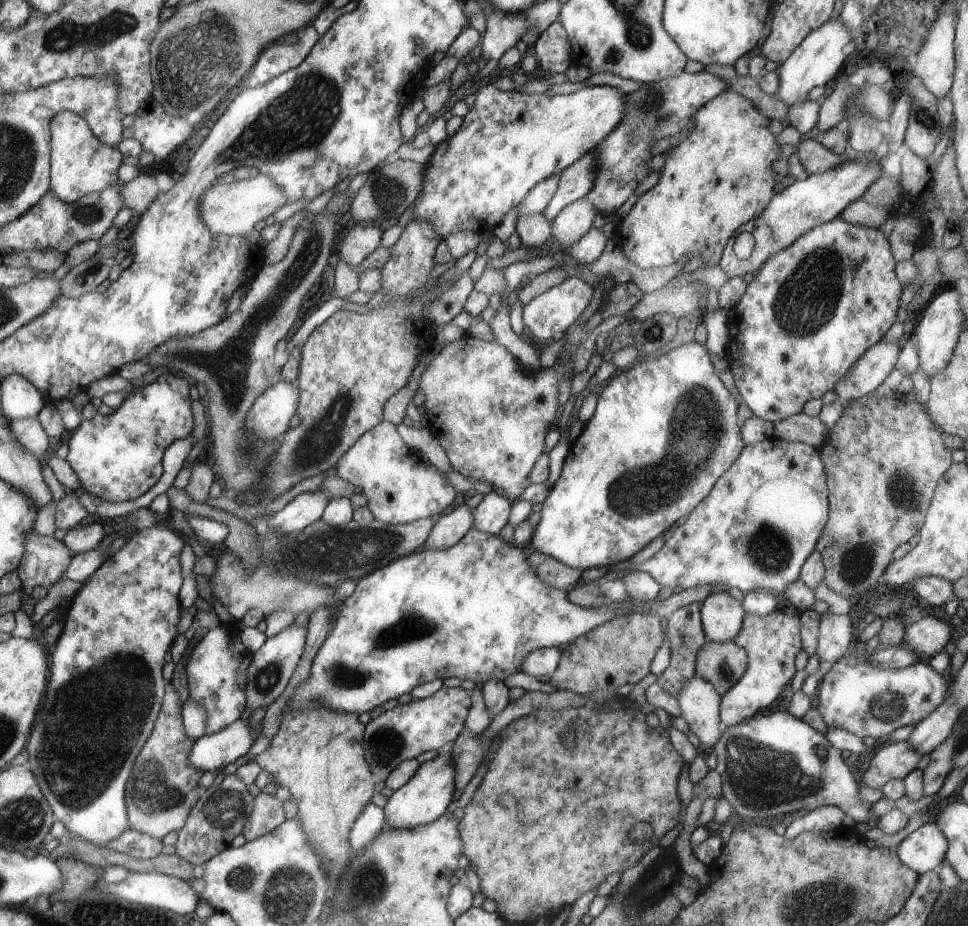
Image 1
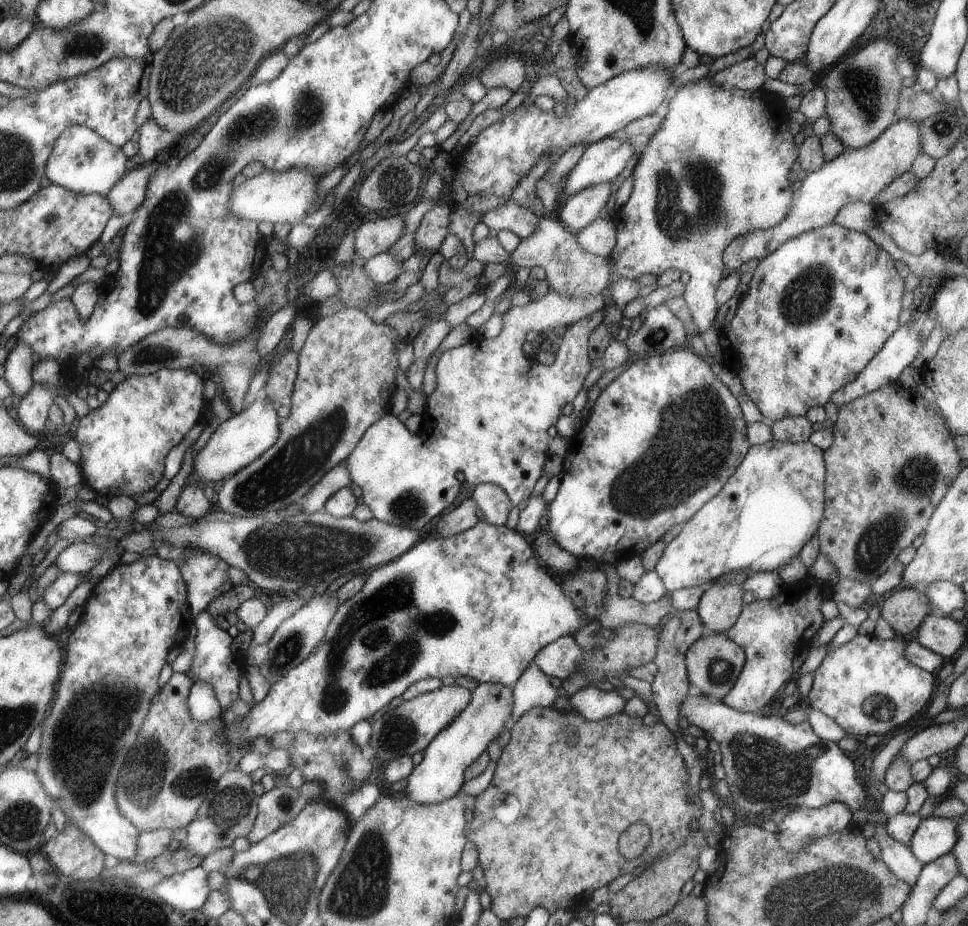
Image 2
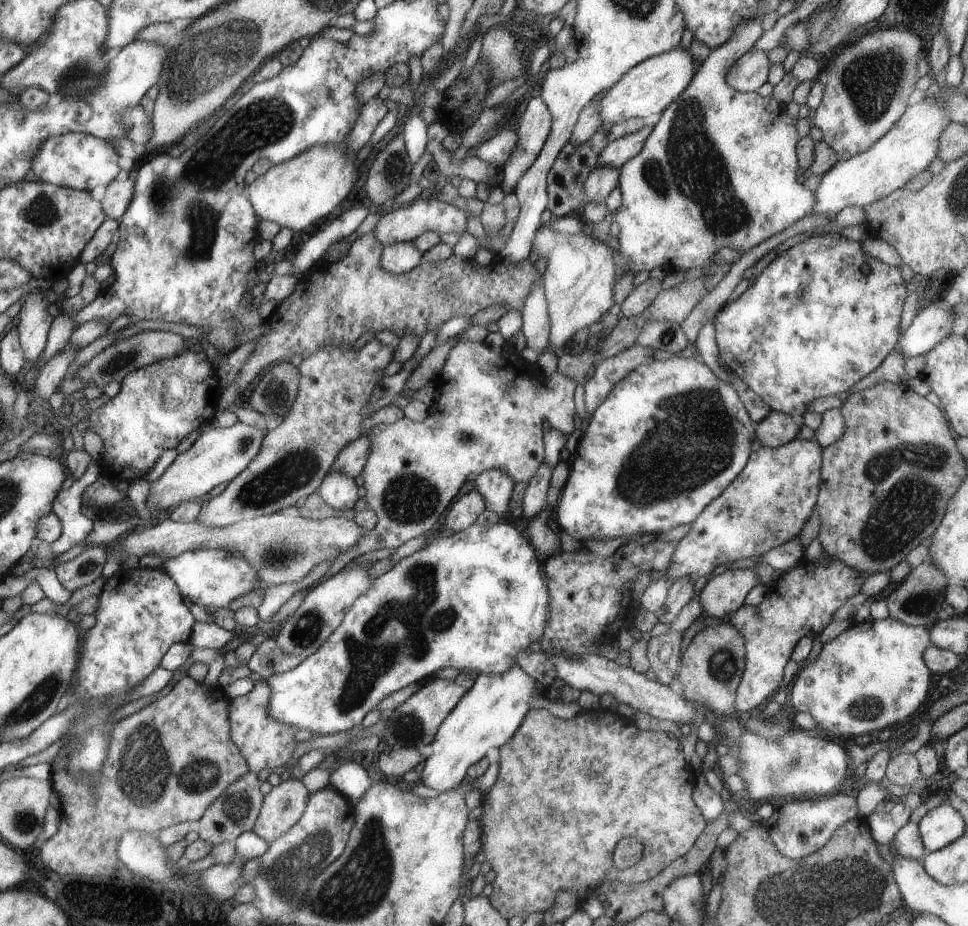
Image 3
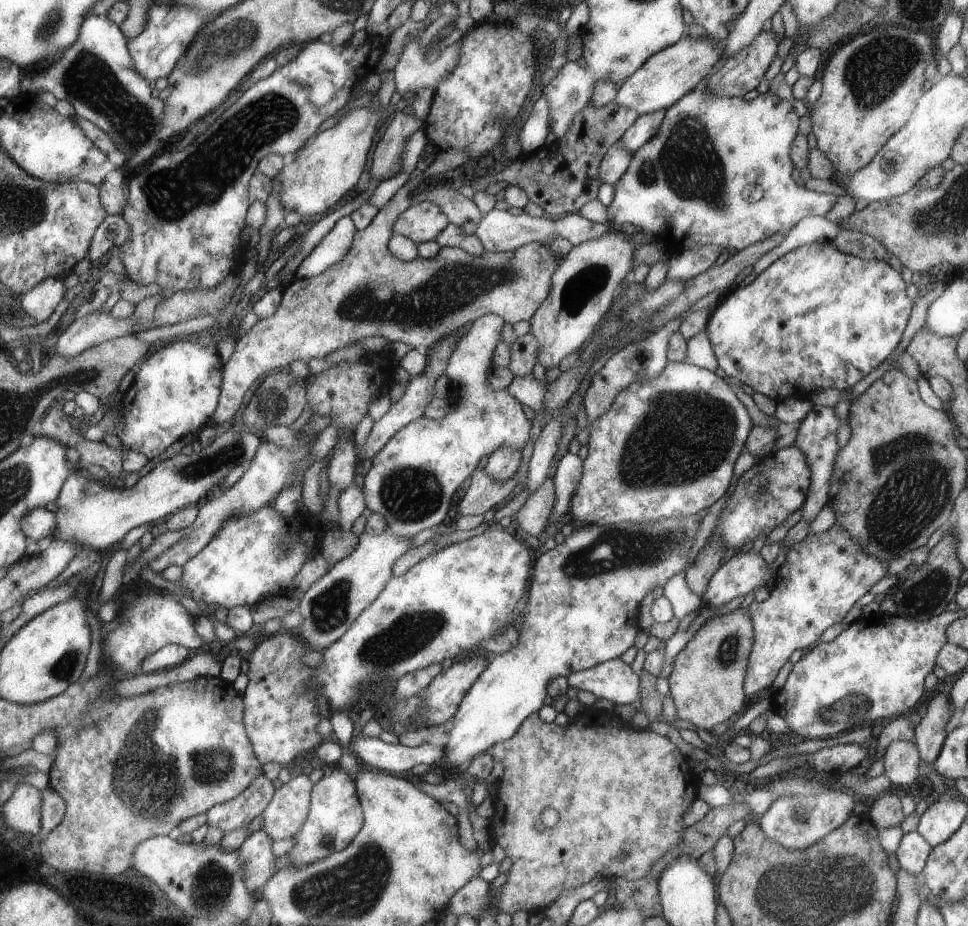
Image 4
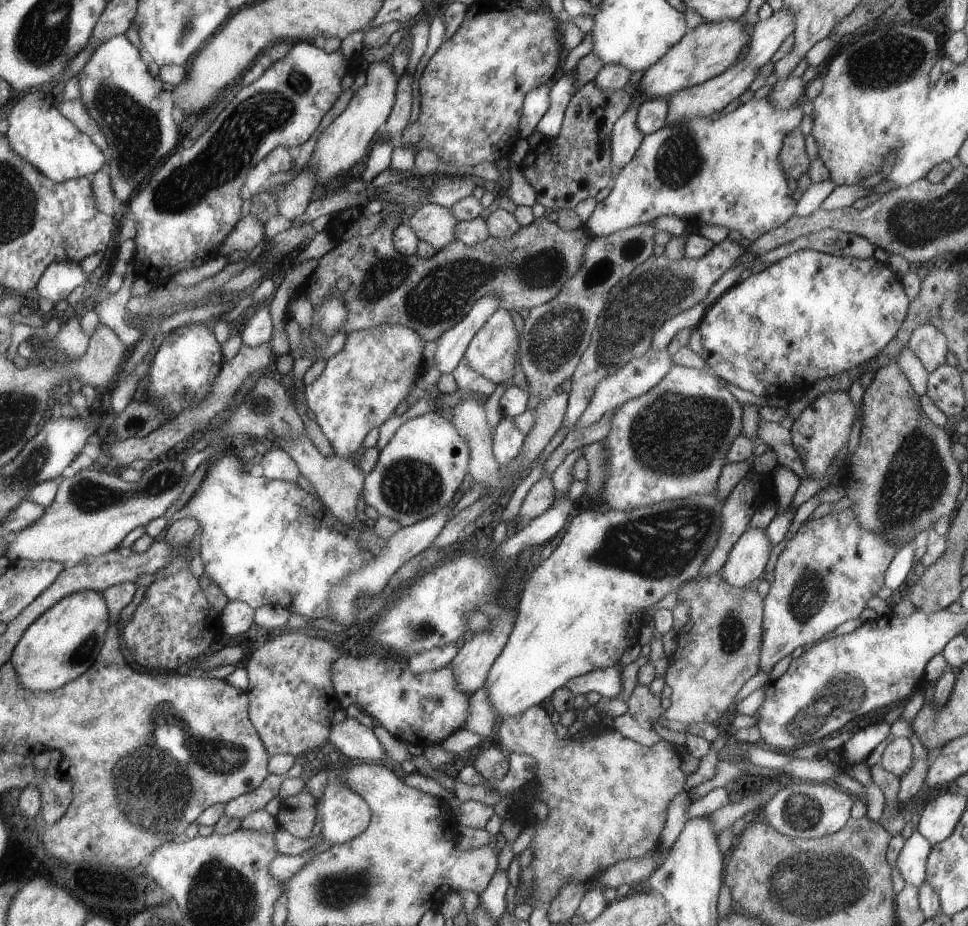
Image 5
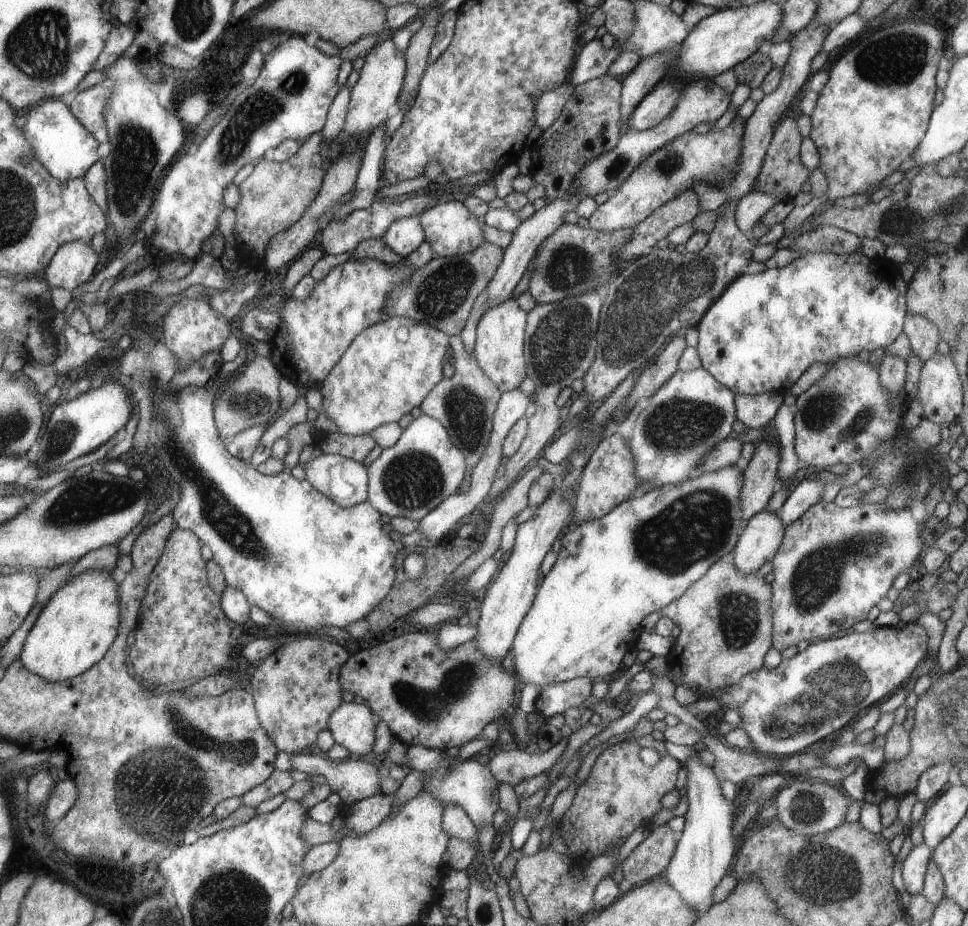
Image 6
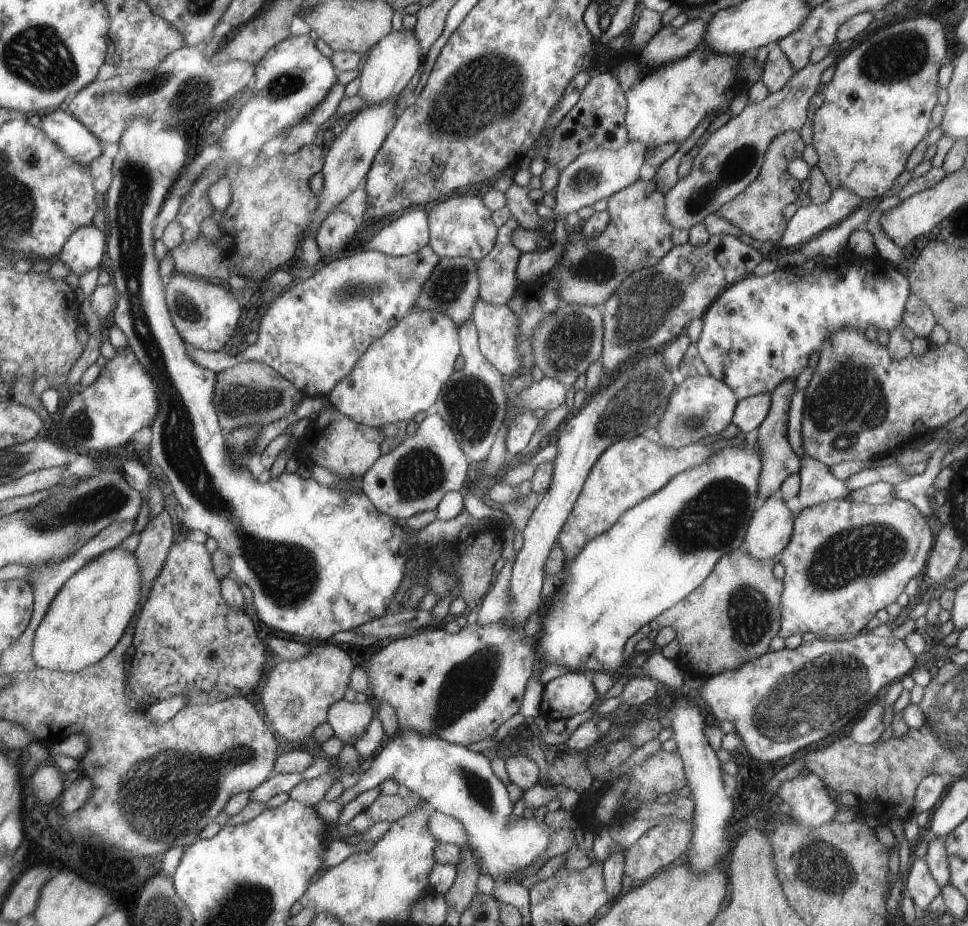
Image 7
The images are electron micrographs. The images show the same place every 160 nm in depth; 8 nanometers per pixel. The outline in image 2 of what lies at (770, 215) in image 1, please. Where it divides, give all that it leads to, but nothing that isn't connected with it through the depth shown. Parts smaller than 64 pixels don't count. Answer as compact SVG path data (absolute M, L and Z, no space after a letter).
M900 119L870 145L856 150L844 149L817 171L808 173L802 187L796 191L795 206L791 207L789 216L772 229L736 237L723 253L724 266L735 271L744 262L751 260L757 262L767 257L791 238L832 223L845 204L856 201L873 204L875 198L880 196L888 185L902 177L904 173L910 172L916 157L924 153L919 124L910 119Z

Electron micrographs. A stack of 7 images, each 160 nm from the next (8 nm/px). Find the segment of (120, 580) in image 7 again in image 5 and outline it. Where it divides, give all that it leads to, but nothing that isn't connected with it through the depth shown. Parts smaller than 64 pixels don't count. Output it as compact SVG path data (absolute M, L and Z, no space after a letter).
M82 590L52 606L16 644L12 664L19 674L20 686L35 693L52 692L87 673L99 658L106 628L108 607L101 592Z

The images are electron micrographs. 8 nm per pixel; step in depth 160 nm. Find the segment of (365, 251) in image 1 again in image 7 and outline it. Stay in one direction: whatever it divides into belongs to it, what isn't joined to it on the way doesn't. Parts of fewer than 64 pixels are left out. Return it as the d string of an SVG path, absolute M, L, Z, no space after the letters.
M453 196L436 204L427 214L429 246L440 258L469 257L480 261L494 248L498 228L492 222L492 211L480 196Z

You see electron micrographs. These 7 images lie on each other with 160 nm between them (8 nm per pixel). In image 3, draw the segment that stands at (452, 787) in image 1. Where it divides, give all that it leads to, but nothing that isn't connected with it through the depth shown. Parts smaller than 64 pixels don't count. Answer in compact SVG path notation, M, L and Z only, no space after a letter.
M518 664L501 673L478 674L475 684L435 734L432 754L424 762L420 780L440 793L462 784L466 770L484 760L490 748L506 745L532 709L546 709L561 719L571 719L581 712L577 701L566 704L548 699L539 684Z

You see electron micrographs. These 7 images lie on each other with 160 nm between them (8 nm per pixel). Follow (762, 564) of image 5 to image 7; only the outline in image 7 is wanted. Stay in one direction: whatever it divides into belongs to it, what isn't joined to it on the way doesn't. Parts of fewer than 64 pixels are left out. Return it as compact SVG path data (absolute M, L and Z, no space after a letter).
M777 492L752 514L742 550L756 560L774 559L791 542L794 521L794 515Z

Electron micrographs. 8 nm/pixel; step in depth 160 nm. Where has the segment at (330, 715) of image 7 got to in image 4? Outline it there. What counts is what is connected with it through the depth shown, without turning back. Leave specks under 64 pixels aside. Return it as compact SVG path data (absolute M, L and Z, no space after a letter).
M360 734L350 742L352 753L370 769L400 774L419 764L426 764L432 769L444 756L444 746L424 743L415 748L401 744L386 744L379 737Z

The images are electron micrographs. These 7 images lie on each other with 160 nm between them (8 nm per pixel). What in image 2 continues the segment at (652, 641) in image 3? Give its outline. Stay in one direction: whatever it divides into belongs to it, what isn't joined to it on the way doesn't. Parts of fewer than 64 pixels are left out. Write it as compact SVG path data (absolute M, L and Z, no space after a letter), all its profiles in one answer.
M676 611L669 615L668 622L660 628L659 646L656 649L653 662L658 672L651 682L654 704L660 714L661 721L676 735L683 735L678 728L678 719L681 714L681 702L688 696L687 668L685 654L687 648L707 633L704 624L696 611Z

